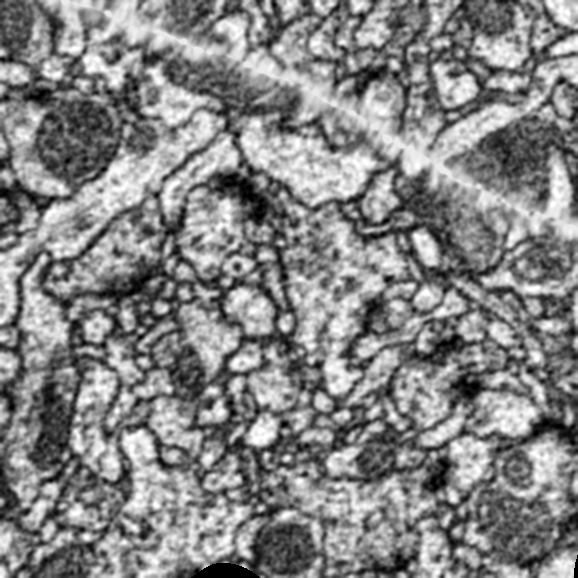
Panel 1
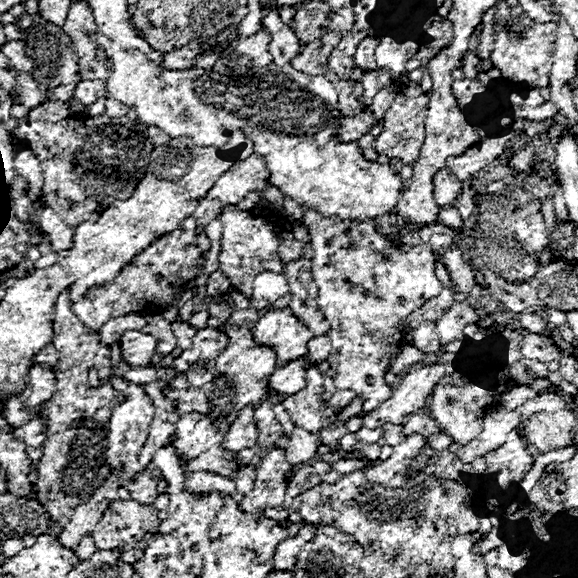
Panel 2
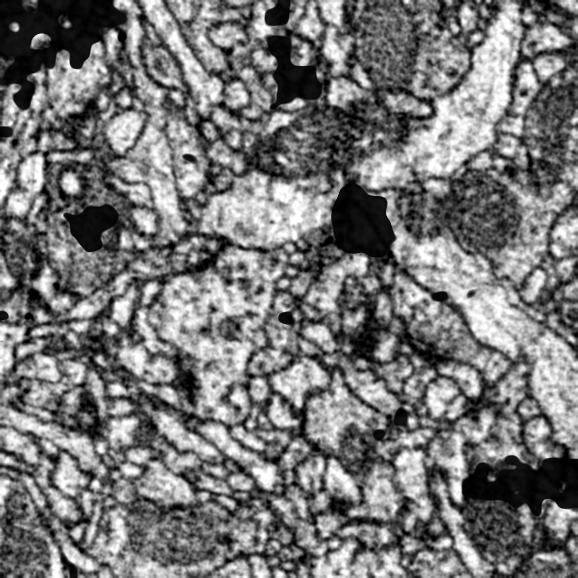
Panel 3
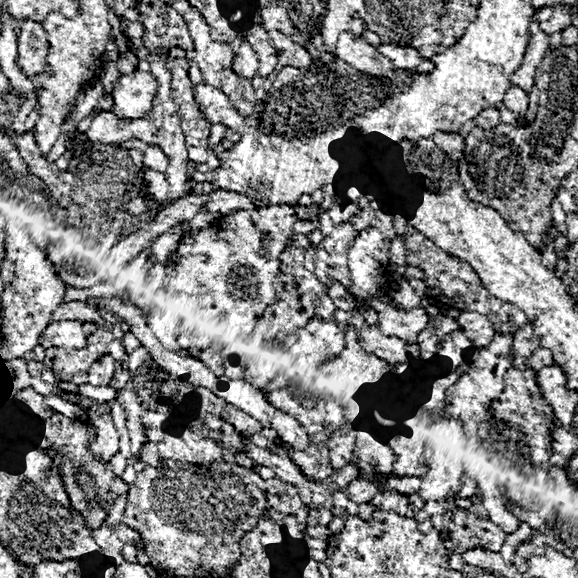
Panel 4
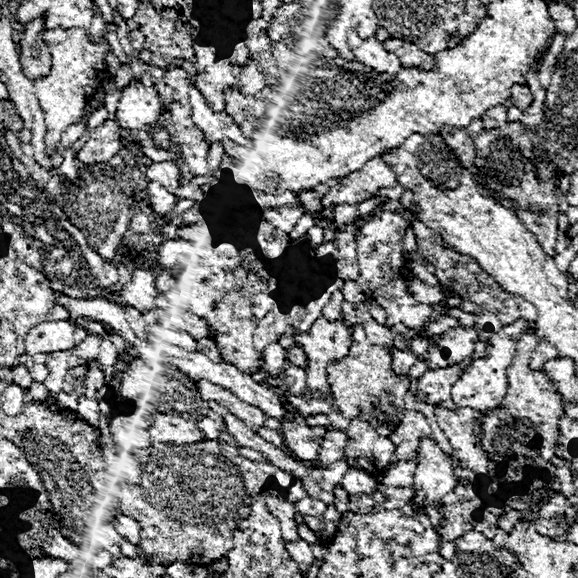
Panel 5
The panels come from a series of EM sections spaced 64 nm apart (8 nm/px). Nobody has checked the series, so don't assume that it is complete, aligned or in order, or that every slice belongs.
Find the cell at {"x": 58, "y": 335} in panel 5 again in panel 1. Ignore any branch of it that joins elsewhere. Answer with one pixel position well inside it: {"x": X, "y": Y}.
{"x": 497, "y": 332}

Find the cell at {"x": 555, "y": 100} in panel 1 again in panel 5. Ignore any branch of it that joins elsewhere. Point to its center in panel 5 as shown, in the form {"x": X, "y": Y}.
{"x": 35, "y": 55}

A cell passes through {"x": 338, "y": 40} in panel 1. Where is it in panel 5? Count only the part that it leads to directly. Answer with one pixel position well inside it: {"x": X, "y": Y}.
{"x": 250, "y": 80}

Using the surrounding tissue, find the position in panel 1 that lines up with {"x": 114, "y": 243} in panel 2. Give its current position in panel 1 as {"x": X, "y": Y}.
{"x": 82, "y": 222}

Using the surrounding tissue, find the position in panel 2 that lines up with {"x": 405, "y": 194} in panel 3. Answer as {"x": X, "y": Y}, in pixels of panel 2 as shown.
{"x": 189, "y": 148}

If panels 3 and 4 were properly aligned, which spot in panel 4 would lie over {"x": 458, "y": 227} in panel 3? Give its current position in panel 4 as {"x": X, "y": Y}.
{"x": 469, "y": 180}

